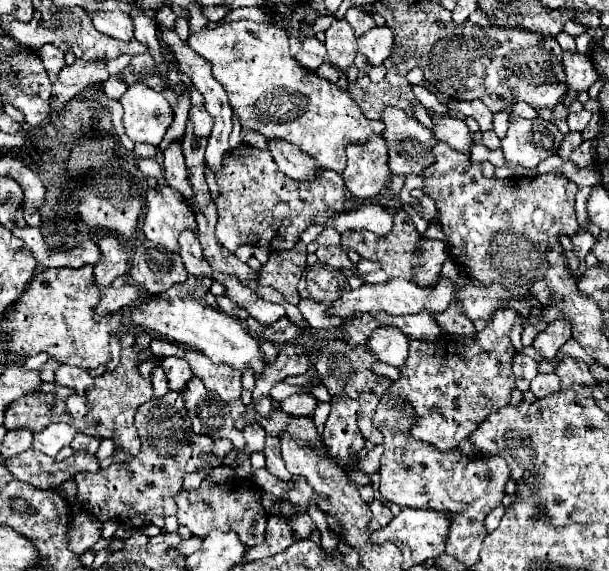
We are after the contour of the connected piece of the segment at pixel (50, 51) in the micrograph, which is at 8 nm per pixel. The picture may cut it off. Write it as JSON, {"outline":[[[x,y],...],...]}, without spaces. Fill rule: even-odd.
{"outline":[[[44,44],[44,48],[40,50],[40,58],[42,58],[42,62],[44,62],[46,72],[50,74],[50,80],[56,82],[58,72],[66,66],[66,62],[64,62],[64,52],[60,52],[60,48],[56,48],[56,46],[52,46],[52,44]]]}

